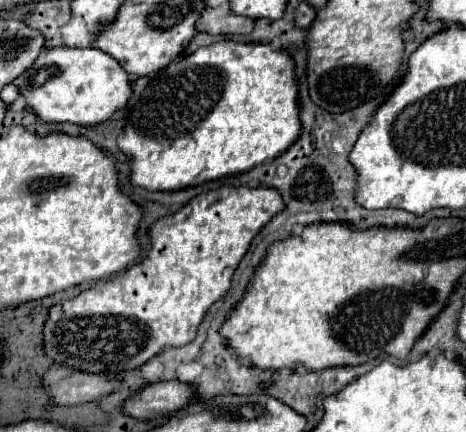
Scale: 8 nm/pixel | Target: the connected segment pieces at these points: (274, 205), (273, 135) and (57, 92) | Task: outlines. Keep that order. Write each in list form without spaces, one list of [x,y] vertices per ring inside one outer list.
[[[222,186],[218,190],[198,194],[178,212],[156,220],[148,228],[148,254],[126,272],[116,274],[106,282],[98,282],[80,296],[56,302],[50,308],[44,324],[44,354],[54,364],[68,364],[68,368],[88,374],[120,374],[142,366],[166,348],[184,346],[194,340],[196,330],[206,310],[222,298],[230,288],[230,278],[246,254],[252,238],[260,228],[282,210],[282,198],[268,186]]]
[[[220,40],[210,46],[198,48],[194,54],[184,56],[182,60],[170,62],[164,70],[152,76],[150,84],[142,92],[140,100],[128,108],[126,112],[126,124],[122,134],[118,136],[118,148],[126,154],[128,166],[130,166],[130,182],[134,186],[142,186],[152,192],[174,192],[190,186],[198,186],[210,180],[218,180],[224,176],[232,174],[242,174],[270,158],[276,158],[282,154],[282,150],[288,150],[288,146],[298,138],[298,82],[294,76],[294,62],[290,62],[290,56],[282,50],[274,50],[270,44],[242,44],[242,42],[232,42],[232,40]]]
[[[58,46],[58,48],[42,50],[42,54],[36,58],[34,66],[30,66],[30,70],[24,70],[18,76],[16,86],[18,86],[20,96],[26,100],[26,106],[42,122],[48,122],[48,124],[70,122],[70,124],[78,124],[78,126],[94,126],[94,124],[106,122],[116,110],[126,106],[126,100],[130,98],[130,90],[132,90],[126,70],[122,70],[122,66],[118,66],[118,62],[114,62],[114,58],[110,58],[106,52],[94,50],[92,46],[88,46],[88,48]]]

